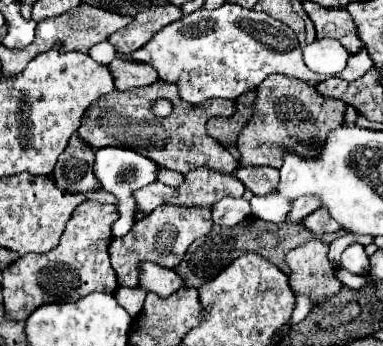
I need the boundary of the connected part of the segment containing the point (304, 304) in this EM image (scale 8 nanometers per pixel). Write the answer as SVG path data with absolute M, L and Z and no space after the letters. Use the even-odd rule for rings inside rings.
M305 295L297 297L297 305L295 305L295 311L293 311L293 315L291 315L289 325L301 323L301 321L309 315L309 311L311 311L311 301L309 301L309 297L305 297Z

